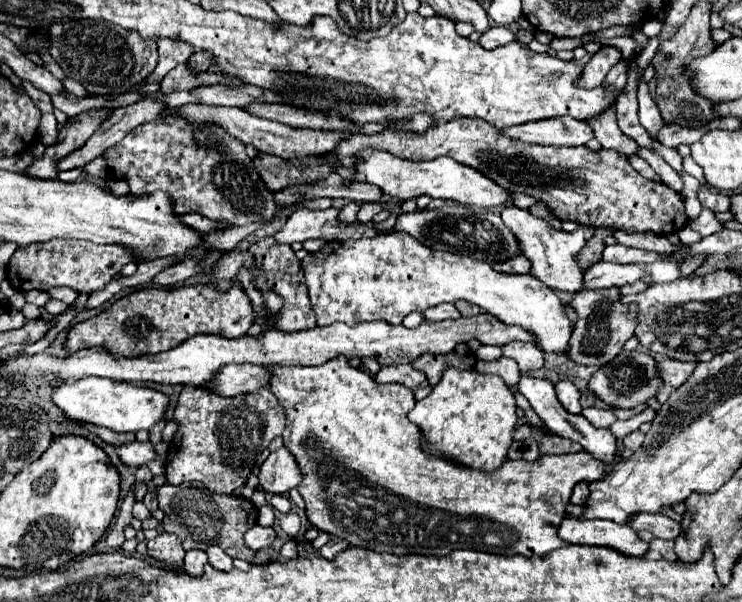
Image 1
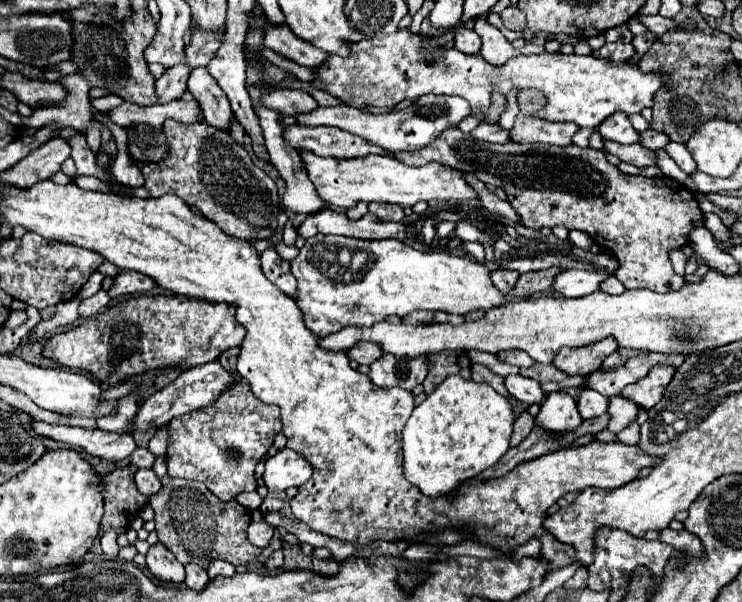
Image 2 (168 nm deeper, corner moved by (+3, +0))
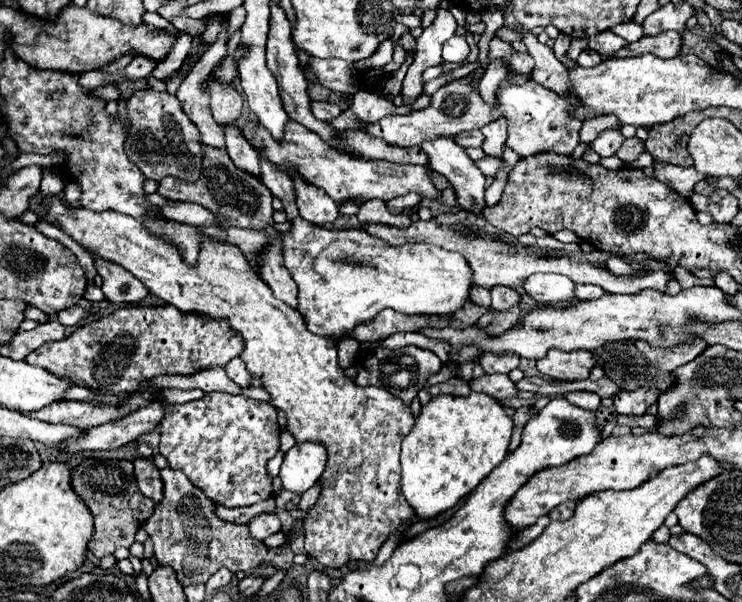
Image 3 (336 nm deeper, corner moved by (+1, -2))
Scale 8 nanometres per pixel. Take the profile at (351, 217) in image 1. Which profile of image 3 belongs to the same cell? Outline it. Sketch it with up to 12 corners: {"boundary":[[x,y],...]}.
{"boundary":[[383,200],[361,204],[357,218],[405,228],[409,216],[393,216]]}

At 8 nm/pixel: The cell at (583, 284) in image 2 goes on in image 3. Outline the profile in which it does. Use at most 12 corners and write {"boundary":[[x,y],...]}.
{"boundary":[[537,274],[523,290],[541,304],[569,302],[575,282],[561,274]]}

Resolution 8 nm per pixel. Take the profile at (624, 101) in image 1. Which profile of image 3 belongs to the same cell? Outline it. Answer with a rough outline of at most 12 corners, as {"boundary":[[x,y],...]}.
{"boundary":[[619,128],[601,132],[591,148],[599,156],[613,156],[625,142]]}

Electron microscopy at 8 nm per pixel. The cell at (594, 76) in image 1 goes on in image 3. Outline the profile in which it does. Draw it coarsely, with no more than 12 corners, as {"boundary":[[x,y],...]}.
{"boundary":[[681,34],[643,36],[628,48],[633,56],[675,58]]}

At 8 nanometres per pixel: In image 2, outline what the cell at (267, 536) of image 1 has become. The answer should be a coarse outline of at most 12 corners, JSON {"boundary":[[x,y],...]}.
{"boundary":[[251,522],[247,538],[251,544],[265,548],[273,536],[267,522]]}

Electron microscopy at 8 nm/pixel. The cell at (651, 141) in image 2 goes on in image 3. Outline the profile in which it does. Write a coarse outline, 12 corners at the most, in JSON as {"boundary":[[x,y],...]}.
{"boundary":[[629,138],[617,152],[623,162],[633,162],[645,152],[645,142]]}

